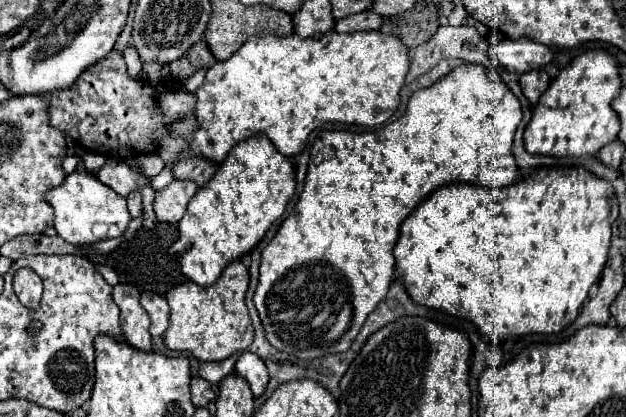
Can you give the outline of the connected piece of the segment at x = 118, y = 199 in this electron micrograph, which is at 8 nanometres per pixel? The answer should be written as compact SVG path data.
M87 170L67 174L63 184L59 184L59 188L47 190L45 200L47 200L47 204L51 204L51 208L55 212L53 226L55 226L57 234L71 244L87 244L87 242L117 238L125 232L127 224L131 222L125 198L115 194L111 188L103 186Z

